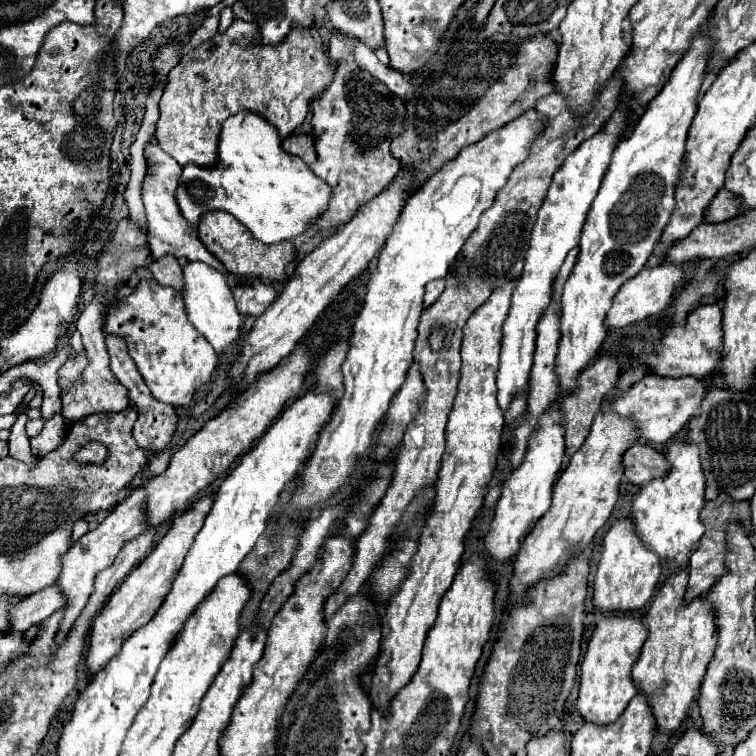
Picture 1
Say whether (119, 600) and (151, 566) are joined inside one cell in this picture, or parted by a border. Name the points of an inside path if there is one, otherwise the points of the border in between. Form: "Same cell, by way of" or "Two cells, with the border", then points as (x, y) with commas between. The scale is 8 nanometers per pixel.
Same cell, by way of (134, 584)

